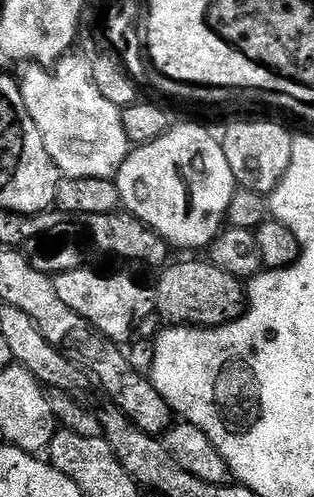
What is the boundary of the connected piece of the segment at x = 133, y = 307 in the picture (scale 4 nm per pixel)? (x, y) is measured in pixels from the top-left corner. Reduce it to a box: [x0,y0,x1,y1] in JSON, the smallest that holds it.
[53,268,157,344]

